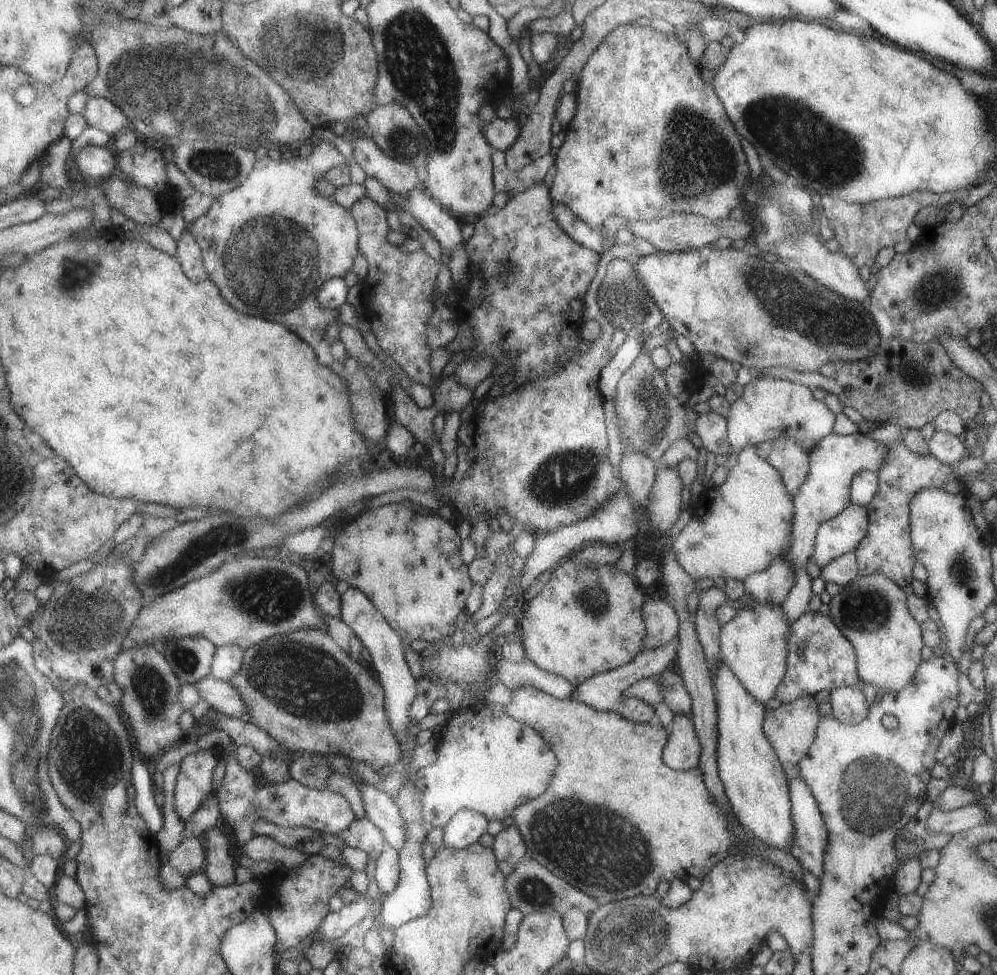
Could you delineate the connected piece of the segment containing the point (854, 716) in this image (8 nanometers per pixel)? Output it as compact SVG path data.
M860 685L840 687L829 694L831 714L843 723L859 723L866 718L869 702L862 693Z

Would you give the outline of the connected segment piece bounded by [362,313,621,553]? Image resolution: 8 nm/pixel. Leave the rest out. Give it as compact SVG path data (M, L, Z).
M600 313L595 320L600 325L600 334L598 338L590 343L590 347L586 351L580 351L576 353L570 361L562 365L557 372L550 373L549 375L536 375L533 379L522 383L519 387L516 386L515 389L509 394L498 395L497 397L483 398L482 404L475 410L474 415L470 420L462 422L462 426L458 431L458 447L457 452L459 453L459 467L452 479L452 482L445 482L445 479L440 477L436 480L437 484L432 491L425 491L420 489L400 489L397 491L390 491L384 494L380 494L373 499L366 499L364 503L364 510L367 507L376 508L378 506L389 505L390 503L402 503L404 501L411 501L412 504L424 506L430 508L432 512L438 512L443 506L443 502L440 501L440 496L438 496L437 486L443 487L443 493L446 496L445 500L450 500L450 502L455 505L463 514L464 518L472 519L472 538L477 546L478 553L481 551L483 546L483 540L485 535L489 532L490 521L492 518L499 519L502 514L506 514L513 524L521 524L524 527L522 529L528 528L536 535L542 535L546 533L551 533L558 527L573 523L578 519L583 519L588 517L595 509L606 503L621 486L621 480L614 476L612 472L612 467L610 466L610 461L608 461L608 433L606 433L606 419L604 419L604 408L602 403L604 402L603 395L599 391L598 381L601 370L606 366L611 358L609 357L609 346L612 335L616 328L609 323L607 317Z

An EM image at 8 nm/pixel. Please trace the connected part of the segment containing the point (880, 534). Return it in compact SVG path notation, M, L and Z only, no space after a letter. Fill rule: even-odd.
M891 441L886 444L886 460L877 472L879 487L874 498L865 506L868 509L869 527L866 536L853 550L855 552L860 575L878 573L893 580L898 586L906 586L913 579L913 568L917 558L910 540L910 499L921 488L946 488L946 482L957 480L966 482L976 478L971 474L957 477L952 474L952 466L941 463L927 452L921 456L911 452L903 441Z

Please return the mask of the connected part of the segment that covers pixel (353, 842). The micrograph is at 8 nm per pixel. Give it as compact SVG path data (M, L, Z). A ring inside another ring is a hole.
M357 818L348 828L336 835L346 847L364 849L366 852L383 852L386 844L384 833L368 818Z

